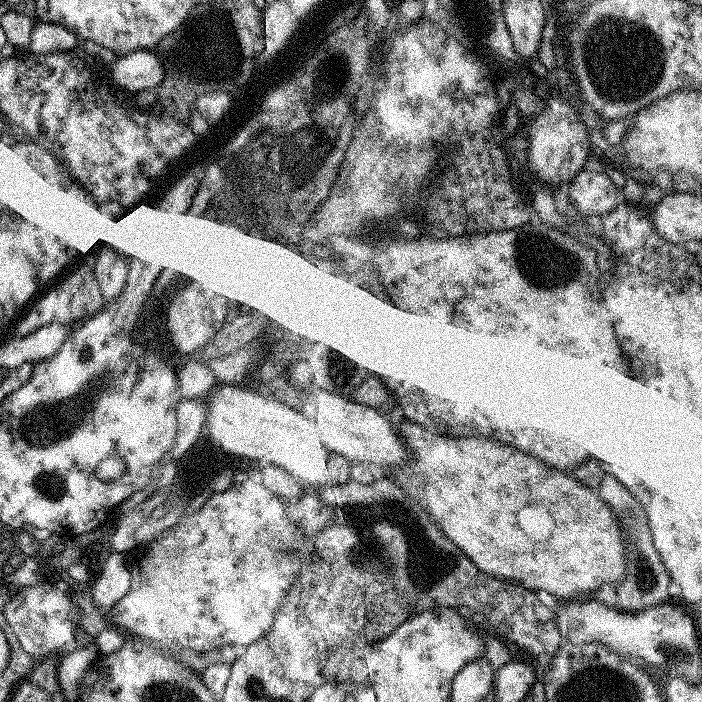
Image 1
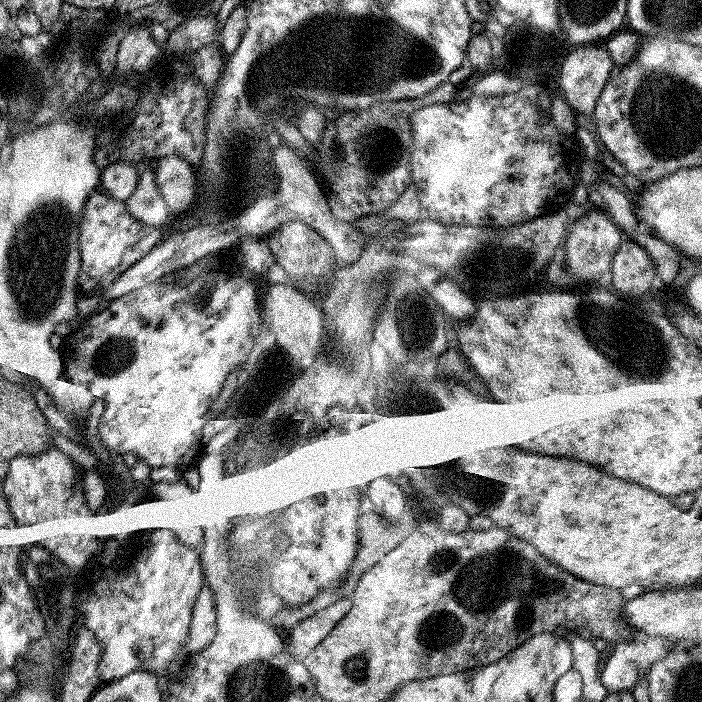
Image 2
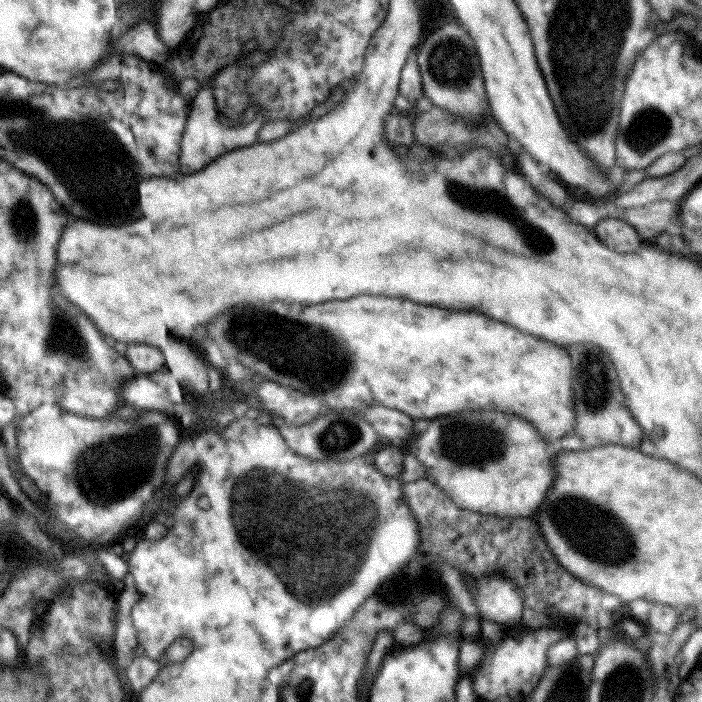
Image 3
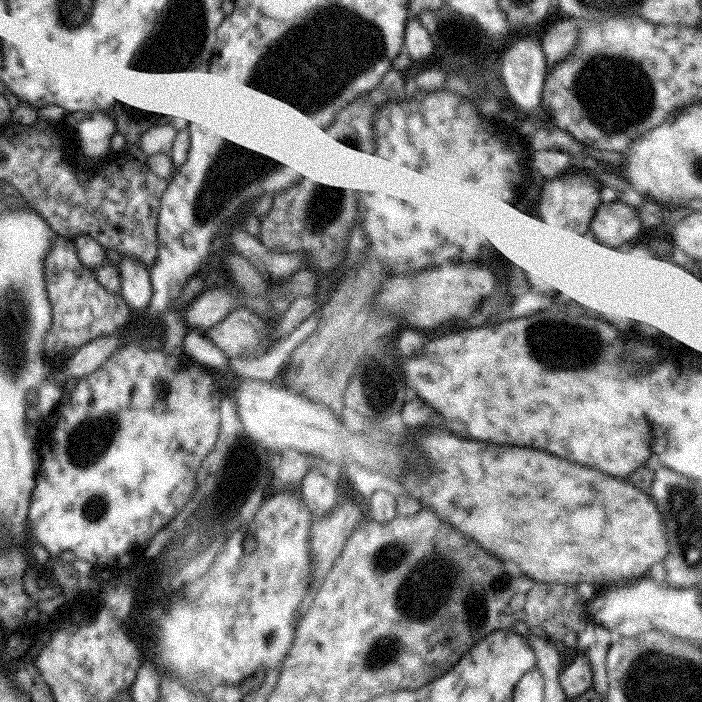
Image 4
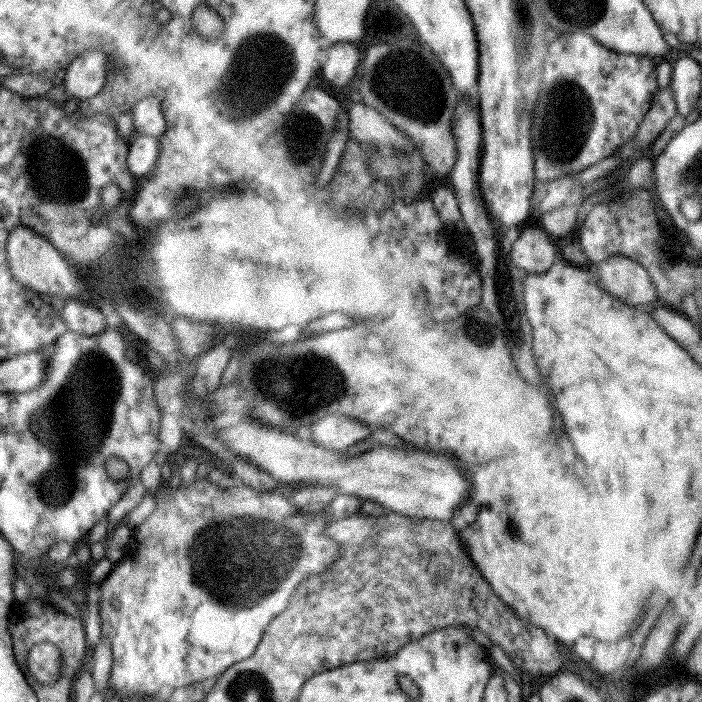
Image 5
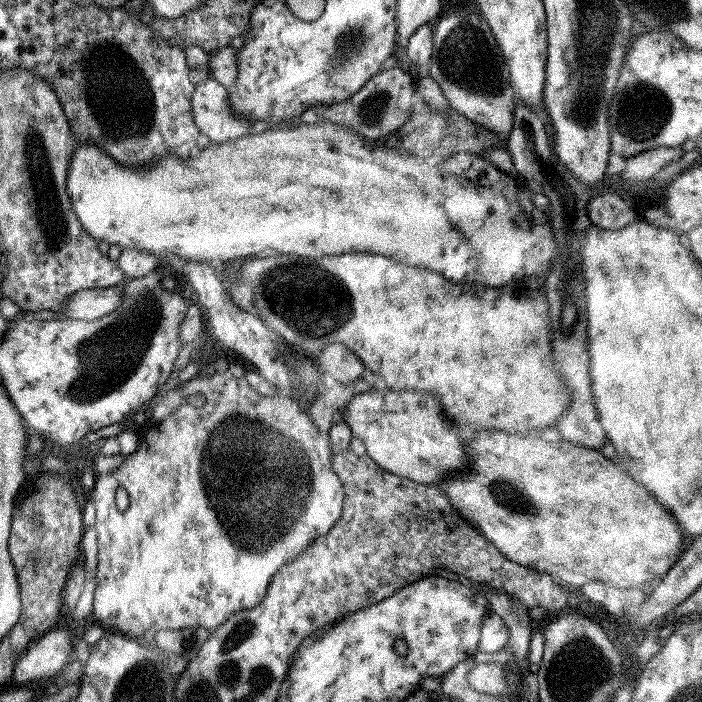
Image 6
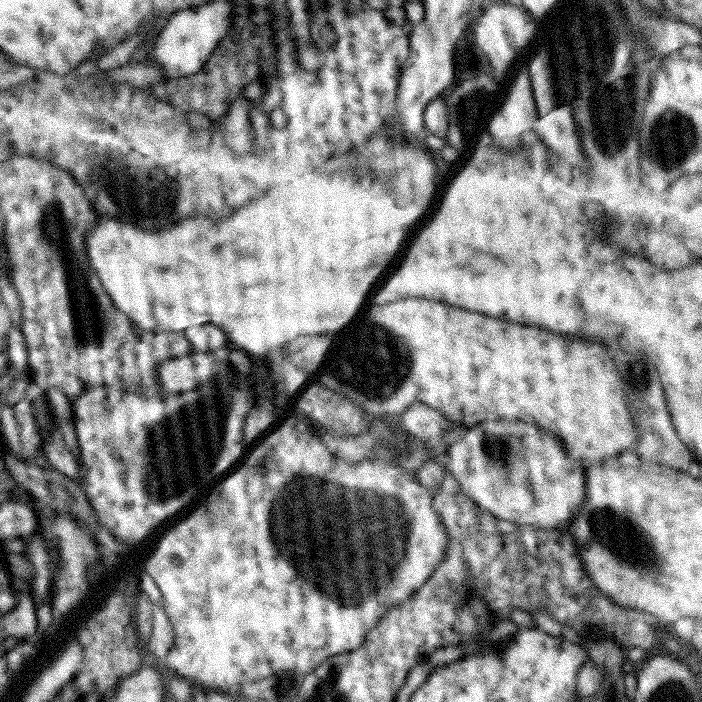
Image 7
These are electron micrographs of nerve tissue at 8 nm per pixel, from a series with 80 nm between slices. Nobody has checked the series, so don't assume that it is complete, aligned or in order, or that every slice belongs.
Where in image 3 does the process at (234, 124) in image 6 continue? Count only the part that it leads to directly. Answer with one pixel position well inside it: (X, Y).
(205, 140)

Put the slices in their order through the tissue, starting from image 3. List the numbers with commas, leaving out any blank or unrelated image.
3, 7, 6, 5, 1, 4, 2

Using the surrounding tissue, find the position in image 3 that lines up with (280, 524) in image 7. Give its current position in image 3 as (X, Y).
(239, 521)

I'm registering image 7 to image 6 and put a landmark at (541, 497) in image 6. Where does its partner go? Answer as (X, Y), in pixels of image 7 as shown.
(634, 527)

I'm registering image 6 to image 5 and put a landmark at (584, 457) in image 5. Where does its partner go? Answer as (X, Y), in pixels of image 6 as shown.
(614, 448)

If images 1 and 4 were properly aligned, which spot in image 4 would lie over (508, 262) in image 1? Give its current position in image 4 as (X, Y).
(517, 346)

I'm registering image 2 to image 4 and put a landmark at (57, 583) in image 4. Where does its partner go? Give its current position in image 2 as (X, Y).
(121, 502)

